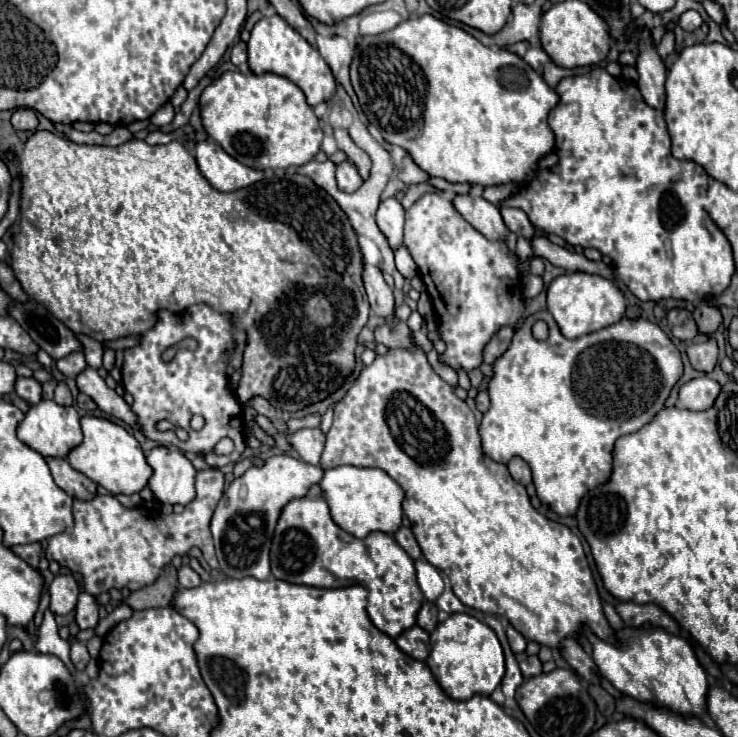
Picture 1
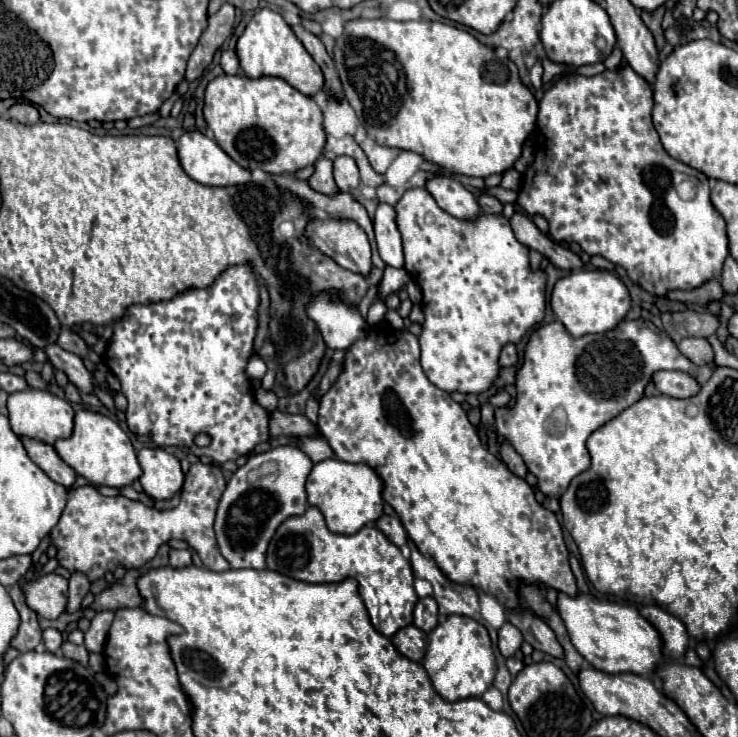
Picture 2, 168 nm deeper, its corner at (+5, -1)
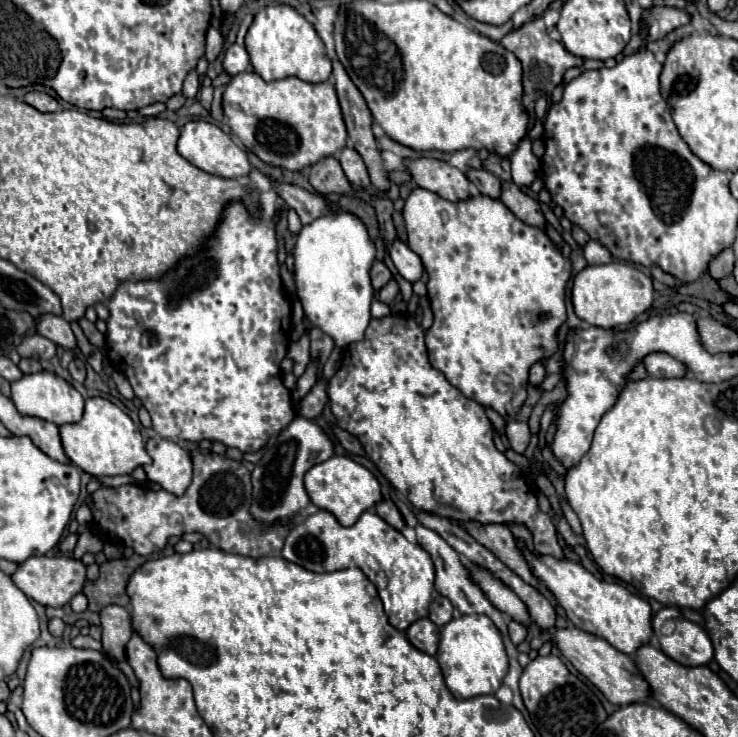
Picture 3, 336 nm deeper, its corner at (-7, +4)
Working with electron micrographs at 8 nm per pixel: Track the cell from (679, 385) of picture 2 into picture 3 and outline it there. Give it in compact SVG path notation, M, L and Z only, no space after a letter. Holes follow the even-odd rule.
M652 352L644 358L644 366L650 376L654 378L680 378L686 374L686 366L682 362L676 362L666 352Z

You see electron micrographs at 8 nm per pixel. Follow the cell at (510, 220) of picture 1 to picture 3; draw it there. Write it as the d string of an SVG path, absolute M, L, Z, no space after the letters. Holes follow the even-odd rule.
M466 168L468 180L480 190L480 194L488 194L490 198L500 198L500 178L486 170L476 170L476 168Z

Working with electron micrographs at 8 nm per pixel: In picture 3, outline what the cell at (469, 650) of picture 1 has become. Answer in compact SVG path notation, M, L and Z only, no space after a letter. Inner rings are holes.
M484 614L460 616L450 620L442 628L436 660L442 668L446 686L460 700L482 696L482 694L494 694L502 686L502 678L508 672L508 656L500 632L494 626L494 622Z

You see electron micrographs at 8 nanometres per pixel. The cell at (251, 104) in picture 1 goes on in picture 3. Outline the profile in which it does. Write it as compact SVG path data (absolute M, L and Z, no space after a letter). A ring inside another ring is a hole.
M242 72L226 86L222 108L240 144L262 162L278 168L302 170L346 146L348 132L330 82L310 84L300 78L266 82L256 72Z

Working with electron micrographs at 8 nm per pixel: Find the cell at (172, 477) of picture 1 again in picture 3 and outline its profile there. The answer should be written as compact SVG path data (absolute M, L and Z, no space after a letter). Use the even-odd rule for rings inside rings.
M158 436L146 442L146 452L152 458L152 464L144 466L146 476L172 494L184 494L192 482L190 454L176 442Z

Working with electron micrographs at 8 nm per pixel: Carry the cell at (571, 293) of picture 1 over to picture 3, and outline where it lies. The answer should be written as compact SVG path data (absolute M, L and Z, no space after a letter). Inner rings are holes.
M610 262L600 266L586 266L574 278L572 304L580 320L598 328L614 328L630 324L636 316L646 312L654 302L652 278L626 262Z

